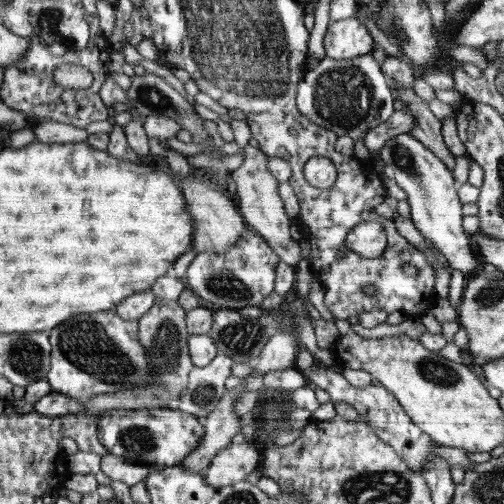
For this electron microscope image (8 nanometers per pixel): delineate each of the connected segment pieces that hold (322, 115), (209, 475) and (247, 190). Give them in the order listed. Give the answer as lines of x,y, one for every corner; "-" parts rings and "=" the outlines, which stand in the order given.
375,44
369,54
350,60
324,57
318,66
306,72
297,87
296,104
300,114
326,130
332,130
337,137
352,138
355,141
354,153
357,160
371,158
369,151
363,146
364,135
386,122
396,111
388,79
374,59
377,48
=
252,441
231,443
214,455
204,470
204,481
210,487
232,486
244,481
254,470
260,469
263,456
=
250,145
245,146
243,151
243,163
231,173
238,209
247,224
267,239
268,246
272,246
272,250
279,255
280,260
297,268
298,262
303,259
302,248
300,241
294,240
290,235
292,220
285,213
284,203
278,193
278,180
267,168
268,156
259,148

